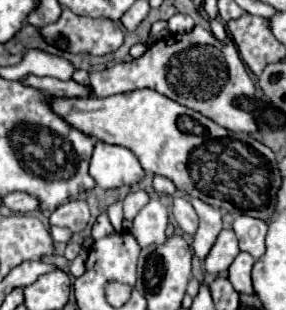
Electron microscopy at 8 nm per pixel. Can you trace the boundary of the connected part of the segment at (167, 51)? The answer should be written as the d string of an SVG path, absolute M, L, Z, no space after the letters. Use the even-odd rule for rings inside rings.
M195 26L185 34L169 34L157 40L141 58L131 62L121 62L101 72L91 74L91 88L97 98L107 98L119 92L131 92L137 88L151 88L181 106L201 112L219 126L231 132L253 134L259 130L255 116L233 106L237 96L253 96L255 86L241 62L233 44L217 40L211 32ZM171 68L171 74L169 74ZM171 80L171 82L169 82Z

